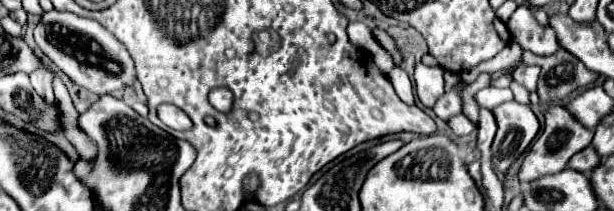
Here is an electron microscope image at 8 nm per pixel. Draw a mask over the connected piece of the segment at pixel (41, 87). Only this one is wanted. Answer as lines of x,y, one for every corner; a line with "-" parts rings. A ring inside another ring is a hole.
43,67
43,69
33,71
29,77
31,77
31,85
37,91
37,95
41,95
47,103
53,103
53,89
51,89
53,75
51,75
51,71
47,67

